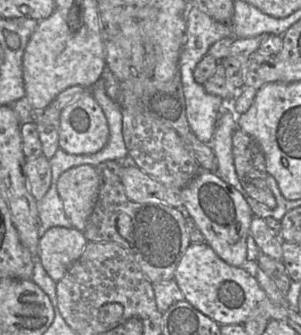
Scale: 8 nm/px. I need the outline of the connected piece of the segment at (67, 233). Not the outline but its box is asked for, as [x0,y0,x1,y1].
[37,228,87,282]

